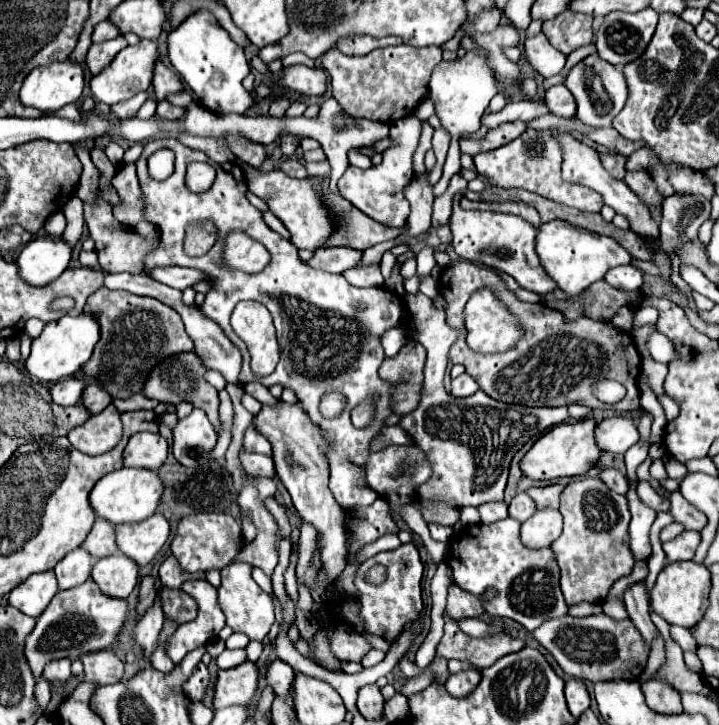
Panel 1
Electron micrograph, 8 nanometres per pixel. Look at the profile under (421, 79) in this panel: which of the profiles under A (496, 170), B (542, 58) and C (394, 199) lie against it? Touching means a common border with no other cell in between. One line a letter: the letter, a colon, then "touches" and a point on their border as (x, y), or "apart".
A: apart
B: apart
C: touches (402, 117)

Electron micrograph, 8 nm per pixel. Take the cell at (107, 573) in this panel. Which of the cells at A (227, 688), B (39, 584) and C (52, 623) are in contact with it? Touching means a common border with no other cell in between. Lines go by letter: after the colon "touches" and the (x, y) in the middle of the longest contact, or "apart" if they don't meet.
A: apart
B: apart
C: touches (104, 592)

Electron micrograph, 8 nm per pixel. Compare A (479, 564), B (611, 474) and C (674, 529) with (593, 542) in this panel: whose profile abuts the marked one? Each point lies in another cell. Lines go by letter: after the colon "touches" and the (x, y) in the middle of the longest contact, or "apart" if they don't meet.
A: touches (559, 576)
B: touches (608, 486)
C: apart

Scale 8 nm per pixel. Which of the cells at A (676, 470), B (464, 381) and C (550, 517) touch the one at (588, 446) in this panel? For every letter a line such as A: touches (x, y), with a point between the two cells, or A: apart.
A: apart
B: apart
C: apart

